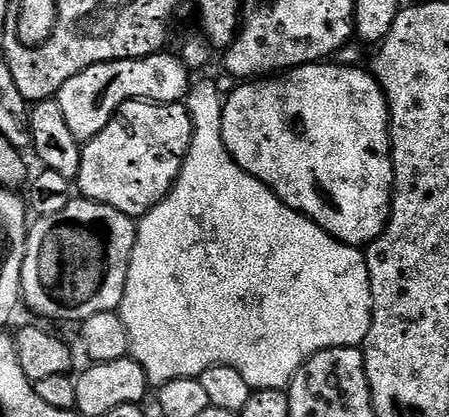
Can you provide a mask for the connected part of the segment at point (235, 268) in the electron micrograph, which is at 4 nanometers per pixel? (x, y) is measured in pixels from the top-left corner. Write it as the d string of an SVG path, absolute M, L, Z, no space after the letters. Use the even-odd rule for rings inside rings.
M194 81L187 95L187 105L193 121L193 135L183 168L167 197L137 222L137 239L131 252L127 284L119 311L123 324L127 324L129 353L141 365L143 372L147 372L150 383L157 388L171 380L200 378L203 372L207 372L207 368L226 366L235 368L235 372L242 374L243 380L247 380L247 384L254 390L285 390L293 383L294 378L300 375L301 365L319 352L331 348L360 347L364 343L373 319L373 297L365 255L358 247L343 244L338 238L331 237L323 228L315 225L311 219L287 208L287 204L283 204L283 200L279 200L279 196L275 196L275 192L271 192L267 184L243 172L243 168L235 164L231 152L227 152L223 144L223 95L217 90L216 81Z

